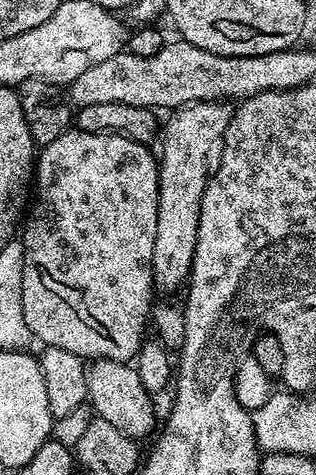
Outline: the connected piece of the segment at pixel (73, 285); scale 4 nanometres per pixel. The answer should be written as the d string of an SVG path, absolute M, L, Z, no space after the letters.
M69 128L64 134L57 136L53 144L44 146L38 151L33 171L33 201L21 226L21 241L25 248L21 304L25 304L25 324L29 324L32 339L39 341L40 338L43 346L65 348L65 352L73 352L84 360L111 358L115 362L130 363L144 344L143 329L149 326L149 319L153 314L151 261L153 244L157 236L159 207L159 164L156 155L151 155L147 150L150 149L144 143L126 138L124 134L94 134L78 128Z

